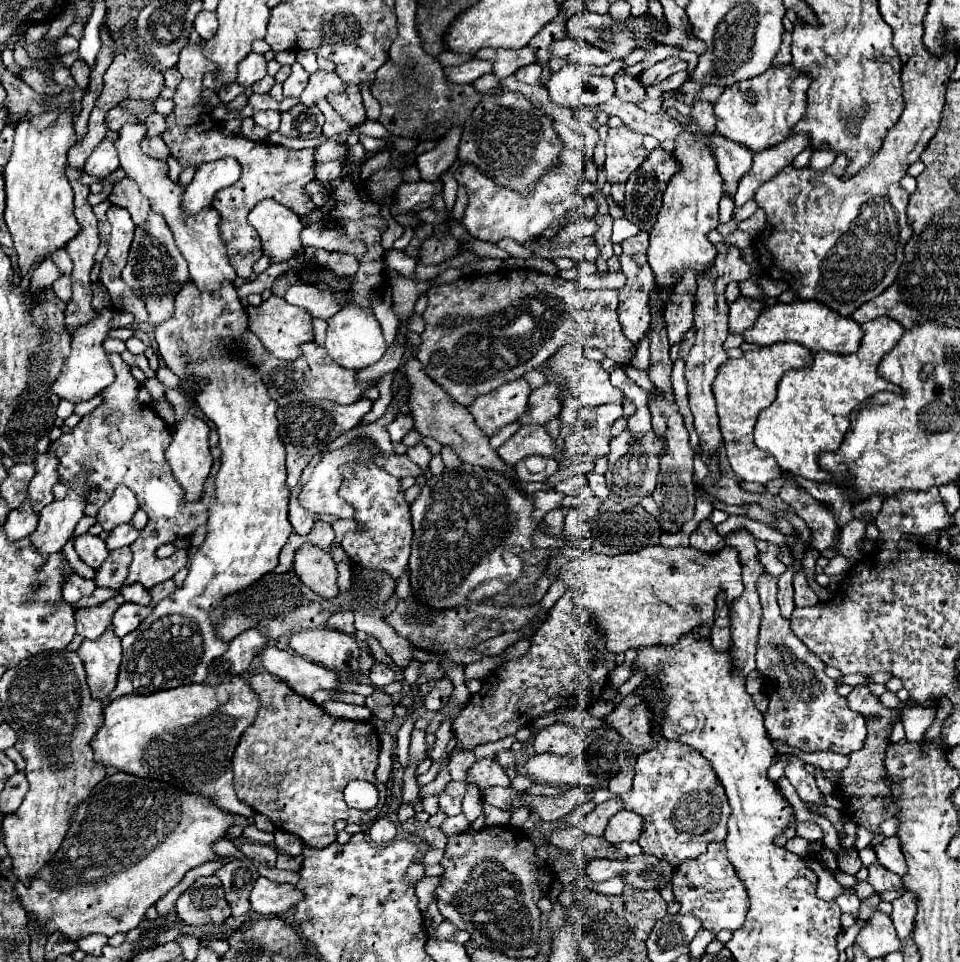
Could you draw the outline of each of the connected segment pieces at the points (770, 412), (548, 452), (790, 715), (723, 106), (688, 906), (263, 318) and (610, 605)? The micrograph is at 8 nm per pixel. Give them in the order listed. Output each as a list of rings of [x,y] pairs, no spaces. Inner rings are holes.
[[[878,317],[862,325],[864,337],[856,353],[838,355],[818,351],[810,367],[788,371],[778,383],[776,401],[766,407],[754,427],[754,443],[758,449],[774,455],[784,471],[798,473],[812,481],[834,481],[830,473],[818,465],[818,455],[824,451],[838,451],[848,427],[850,411],[878,391],[898,391],[894,383],[878,375],[878,363],[902,337],[902,325],[890,317]]]
[[[520,427],[502,447],[496,449],[498,457],[506,465],[516,465],[520,459],[530,455],[542,455],[552,457],[554,455],[554,441],[550,435],[546,435],[544,427]]]
[[[762,573],[758,577],[758,595],[760,595],[760,603],[762,603],[762,625],[760,625],[756,663],[758,663],[758,671],[764,677],[764,693],[770,699],[768,713],[764,715],[764,723],[766,723],[766,729],[770,733],[770,737],[786,741],[788,745],[792,745],[800,751],[806,751],[806,753],[814,753],[814,751],[824,749],[824,751],[834,751],[834,753],[848,755],[856,749],[862,749],[862,743],[866,739],[866,721],[864,721],[864,717],[860,713],[852,711],[848,707],[846,699],[836,693],[836,681],[832,681],[824,673],[826,665],[792,633],[790,621],[782,619],[780,607],[776,603],[776,593],[778,593],[778,577]]]
[[[790,65],[770,67],[758,77],[738,81],[732,87],[726,87],[716,101],[716,131],[730,141],[742,143],[752,153],[770,149],[788,139],[790,127],[804,115],[808,87],[810,79]]]
[[[710,843],[706,855],[684,861],[672,877],[672,889],[674,897],[682,903],[680,913],[692,913],[700,917],[704,929],[718,933],[722,929],[736,931],[738,927],[742,927],[744,915],[748,911],[748,895],[742,883],[738,883],[738,875],[726,857],[724,843]]]
[[[276,295],[262,301],[256,307],[248,305],[248,315],[250,315],[250,329],[254,331],[254,335],[262,341],[266,351],[270,351],[278,359],[294,361],[294,359],[298,359],[298,355],[302,355],[300,345],[306,343],[306,341],[314,341],[312,315],[306,309],[290,305],[290,303],[286,303],[284,299],[280,299]]]
[[[660,545],[644,547],[636,553],[626,555],[600,555],[594,551],[582,551],[574,559],[568,559],[554,573],[556,579],[564,581],[566,589],[574,593],[574,613],[584,623],[592,623],[606,635],[606,649],[610,653],[624,653],[628,649],[636,649],[640,645],[672,645],[684,633],[700,633],[702,637],[710,635],[710,627],[714,623],[714,607],[716,593],[720,587],[726,593],[728,603],[742,595],[742,565],[738,559],[738,551],[732,547],[724,547],[716,555],[700,553],[692,547],[676,547],[666,549]]]

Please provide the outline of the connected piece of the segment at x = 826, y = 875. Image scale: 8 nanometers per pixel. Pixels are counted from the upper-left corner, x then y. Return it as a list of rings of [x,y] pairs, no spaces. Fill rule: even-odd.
[[[805,858],[806,865],[818,876],[817,897],[825,901],[835,900],[844,889],[837,883],[832,873],[824,869],[816,859]]]

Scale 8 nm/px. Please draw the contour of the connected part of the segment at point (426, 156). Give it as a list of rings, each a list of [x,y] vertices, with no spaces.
[[[454,127],[454,131],[448,131],[444,135],[444,139],[428,153],[422,153],[418,157],[418,171],[422,175],[422,179],[426,181],[438,181],[440,175],[452,167],[452,163],[456,161],[456,153],[458,153],[458,143],[460,143],[460,135],[462,135],[462,127]]]

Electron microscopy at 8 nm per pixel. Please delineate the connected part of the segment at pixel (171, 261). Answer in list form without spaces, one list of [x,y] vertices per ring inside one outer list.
[[[150,211],[146,223],[142,227],[136,227],[136,235],[130,247],[128,265],[122,271],[122,279],[132,287],[132,291],[144,299],[146,309],[150,313],[150,323],[156,327],[158,323],[166,321],[174,311],[174,297],[180,291],[180,287],[188,281],[188,263],[178,251],[174,243],[174,235],[162,219],[162,215]]]

